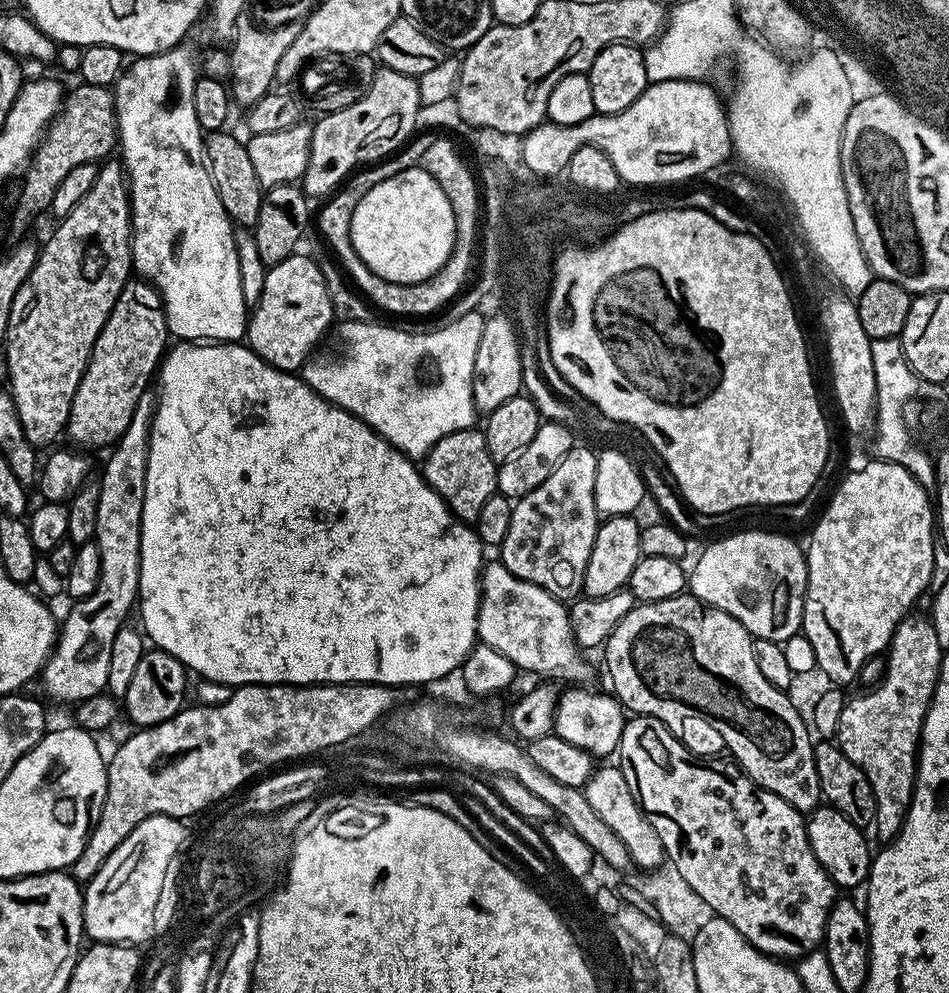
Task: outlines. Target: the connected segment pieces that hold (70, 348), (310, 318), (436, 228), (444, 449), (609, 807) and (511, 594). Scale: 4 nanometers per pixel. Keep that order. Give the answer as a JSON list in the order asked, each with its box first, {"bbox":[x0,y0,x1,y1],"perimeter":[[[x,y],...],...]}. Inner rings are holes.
[{"bbox":[2,158,134,450],"perimeter":[[[116,158],[103,161],[96,169],[94,186],[84,195],[82,202],[78,202],[78,206],[74,206],[74,210],[70,210],[70,214],[63,216],[57,224],[60,225],[53,230],[52,237],[43,241],[34,270],[30,270],[10,306],[8,333],[2,337],[4,360],[8,363],[6,388],[14,398],[14,406],[18,406],[22,430],[37,450],[55,445],[55,440],[65,435],[70,406],[88,359],[92,357],[94,342],[98,334],[102,334],[102,326],[106,326],[106,318],[110,318],[114,302],[118,302],[118,294],[122,294],[134,272],[132,206],[123,163]]]},{"bbox":[246,254,334,373],"perimeter":[[[297,254],[267,269],[262,296],[248,318],[246,344],[270,366],[295,373],[317,351],[316,343],[327,334],[332,320],[334,313],[322,270],[311,255]]]},{"bbox":[350,166,456,284],"perimeter":[[[413,166],[386,178],[386,182],[378,182],[374,190],[366,190],[352,215],[350,238],[358,258],[362,258],[378,278],[399,284],[421,284],[440,272],[450,258],[456,245],[456,215],[450,210],[450,198],[442,194],[442,186],[430,178],[423,166]]]},{"bbox":[422,426,497,522],"perimeter":[[[473,426],[466,430],[458,430],[454,434],[446,434],[423,457],[422,471],[424,480],[434,491],[446,502],[446,506],[455,514],[457,520],[461,522],[475,522],[478,514],[482,511],[482,505],[490,497],[497,495],[496,490],[496,469],[497,464],[494,458],[490,458],[490,446],[486,446],[486,438],[479,427]]]},{"bbox":[583,766,665,870],"perimeter":[[[618,766],[597,767],[583,790],[586,794],[586,802],[590,802],[590,806],[598,814],[598,818],[602,818],[602,822],[606,822],[606,826],[610,826],[610,830],[622,840],[622,846],[626,846],[632,863],[637,869],[640,867],[641,870],[653,870],[665,862],[662,838],[658,838],[654,826],[650,826],[644,813],[640,811],[640,804]]]},{"bbox":[476,562,584,681],"perimeter":[[[499,562],[485,563],[482,568],[476,634],[479,643],[494,646],[498,654],[506,654],[521,673],[537,672],[540,678],[560,681],[578,675],[584,668],[583,662],[576,660],[578,645],[572,635],[570,612],[565,601],[546,594],[546,590],[534,586],[534,582],[510,574],[510,570]]]}]

